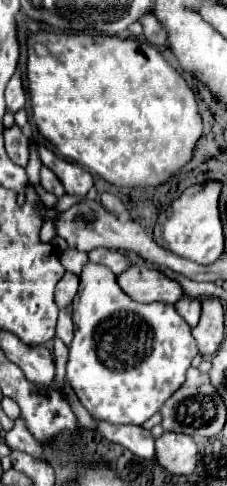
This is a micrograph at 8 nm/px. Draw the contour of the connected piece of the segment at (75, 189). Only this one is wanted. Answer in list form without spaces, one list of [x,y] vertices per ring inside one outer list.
[[[40,146],[40,160],[44,166],[48,166],[58,176],[58,180],[66,188],[66,194],[84,198],[88,194],[88,190],[92,188],[92,174],[88,170],[84,170],[82,166],[56,156],[52,150],[48,150],[44,146]]]

